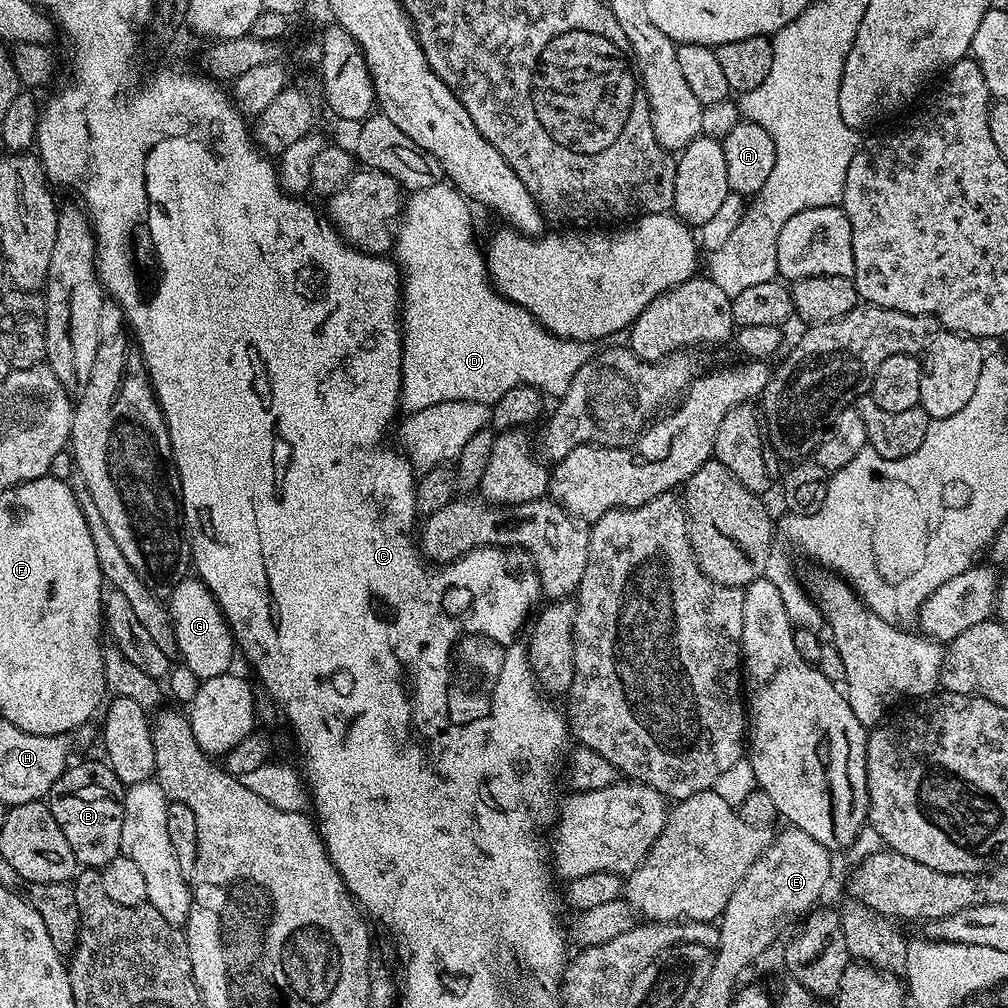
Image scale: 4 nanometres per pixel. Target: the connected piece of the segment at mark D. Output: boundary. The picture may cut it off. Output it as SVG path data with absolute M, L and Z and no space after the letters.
M451 183L435 184L407 197L394 232L394 263L402 277L400 402L412 414L424 412L426 406L461 401L491 406L506 390L521 386L537 388L548 398L559 398L566 394L574 374L578 374L590 355L587 343L564 340L546 331L528 311L511 304L492 287L485 257L481 249L480 252L476 249L476 240L472 237L468 207L469 201Z

